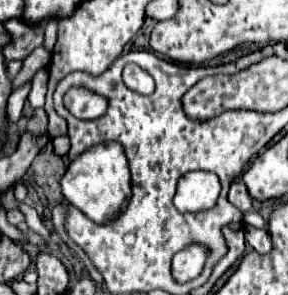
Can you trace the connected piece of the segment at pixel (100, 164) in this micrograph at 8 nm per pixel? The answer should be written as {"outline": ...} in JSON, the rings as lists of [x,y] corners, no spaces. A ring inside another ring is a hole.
{"outline":[[[103,142],[87,148],[65,170],[61,178],[61,190],[65,200],[69,200],[93,222],[101,224],[115,218],[131,196],[131,174],[127,158],[123,154],[123,146],[119,142]]]}

